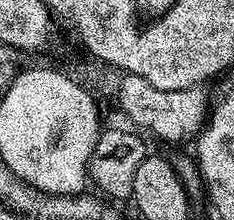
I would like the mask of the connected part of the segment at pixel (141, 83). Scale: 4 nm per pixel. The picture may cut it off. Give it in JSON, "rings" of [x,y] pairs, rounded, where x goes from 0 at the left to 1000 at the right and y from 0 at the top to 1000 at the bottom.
{"rings":[[[526,327],[491,345],[500,355],[453,359],[444,391],[462,409],[496,409],[496,464],[564,532],[568,577],[603,595],[637,591],[658,623],[688,627],[701,645],[786,645],[799,627],[808,641],[833,632],[872,586],[897,514],[897,459],[889,464],[885,405],[872,391],[709,418],[692,400],[658,400],[658,382],[641,382],[641,364],[607,345]]]}

